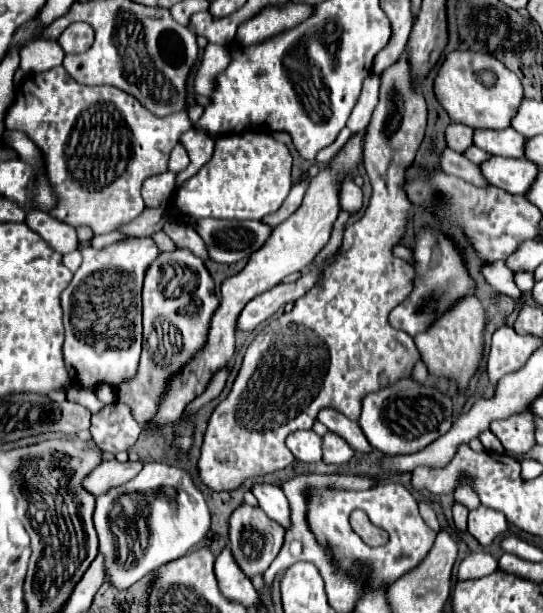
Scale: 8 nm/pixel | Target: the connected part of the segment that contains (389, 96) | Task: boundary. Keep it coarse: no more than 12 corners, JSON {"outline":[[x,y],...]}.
{"outline":[[381,74],[337,262],[249,344],[203,436],[215,492],[287,468],[323,408],[411,376],[387,314],[425,100]]}

